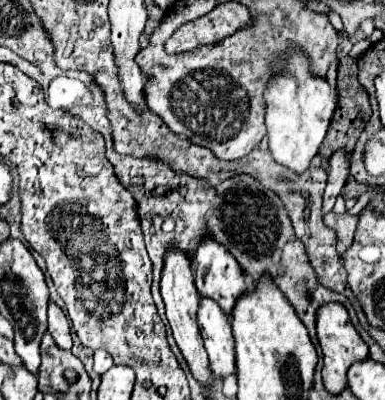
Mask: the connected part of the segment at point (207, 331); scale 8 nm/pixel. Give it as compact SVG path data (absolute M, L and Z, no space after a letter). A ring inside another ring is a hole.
M200 299L202 305L198 309L198 325L202 331L204 347L210 357L212 373L220 379L228 375L236 375L236 355L234 355L234 337L228 325L226 315L214 301Z

